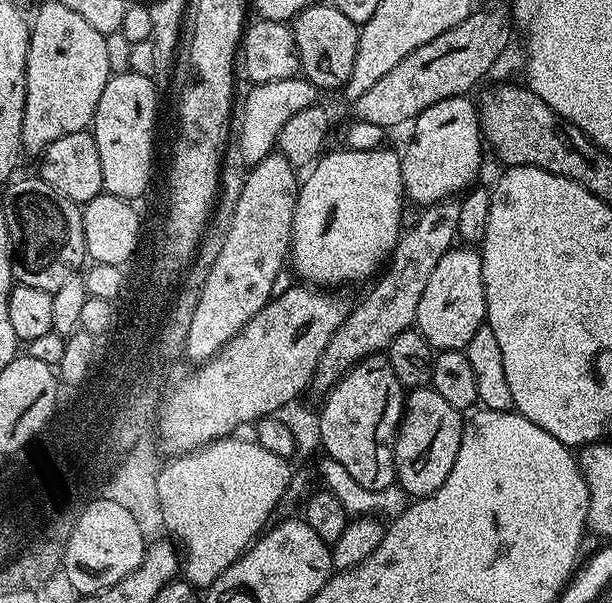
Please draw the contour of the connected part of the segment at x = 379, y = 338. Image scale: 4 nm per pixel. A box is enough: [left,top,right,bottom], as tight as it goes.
[315,199,459,390]

